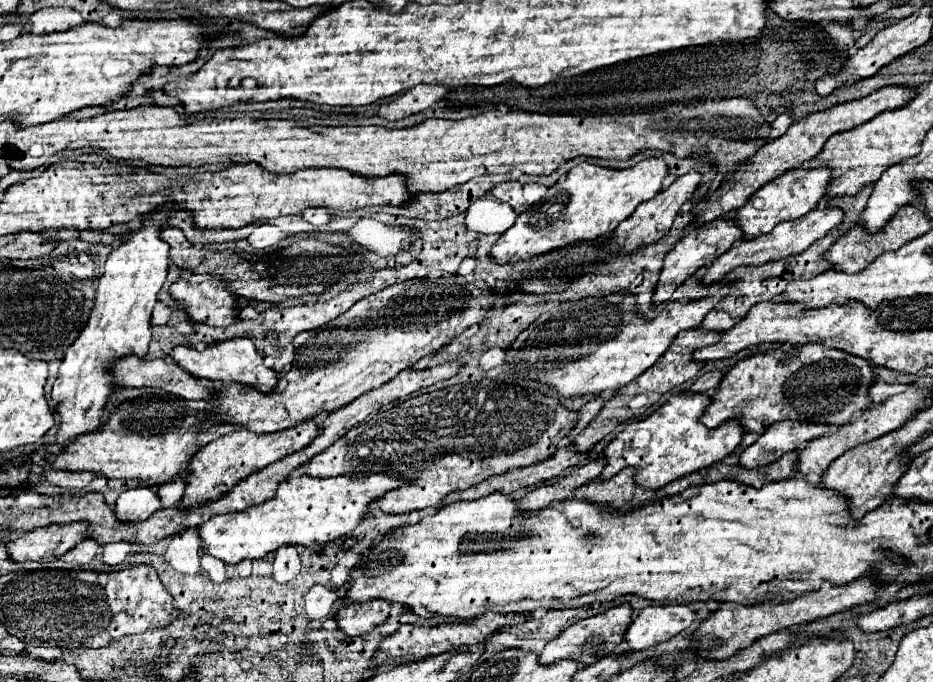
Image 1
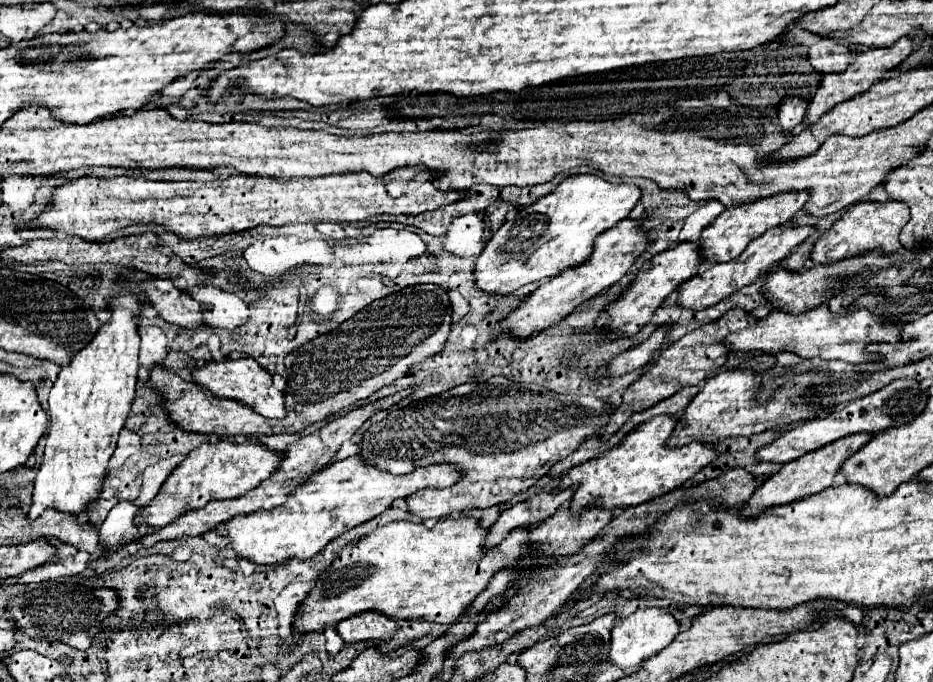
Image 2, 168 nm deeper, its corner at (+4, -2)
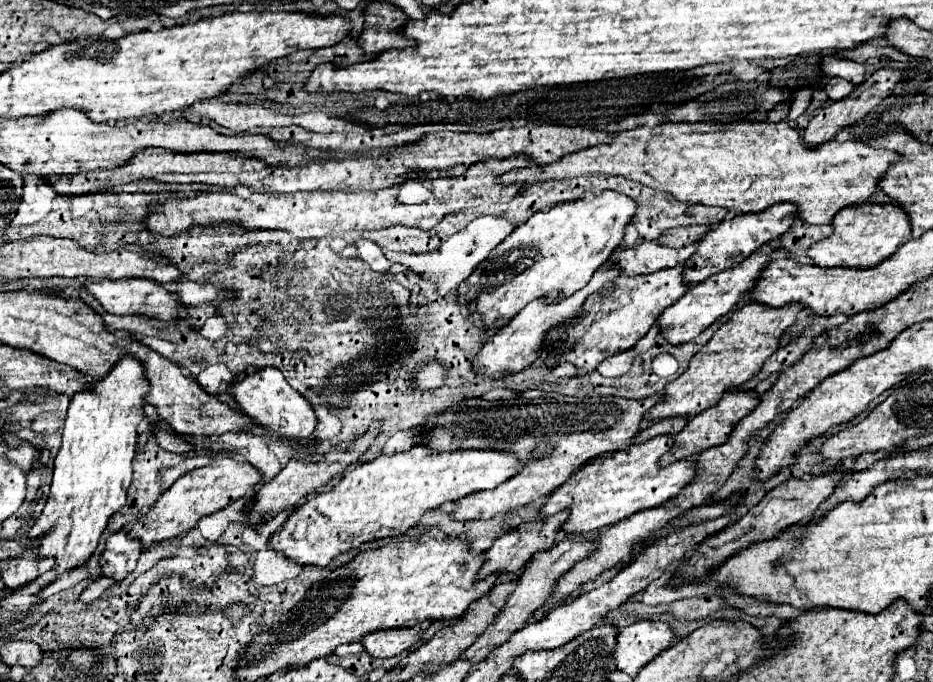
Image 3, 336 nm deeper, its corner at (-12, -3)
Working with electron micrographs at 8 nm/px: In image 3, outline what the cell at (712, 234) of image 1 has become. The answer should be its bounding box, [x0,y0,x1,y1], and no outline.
[544,264,690,376]

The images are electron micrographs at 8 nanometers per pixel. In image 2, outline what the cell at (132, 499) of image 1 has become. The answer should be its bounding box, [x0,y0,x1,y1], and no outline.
[98,503,138,555]

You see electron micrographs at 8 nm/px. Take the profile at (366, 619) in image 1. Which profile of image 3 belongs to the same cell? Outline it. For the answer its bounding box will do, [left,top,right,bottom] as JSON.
[362,626,420,658]

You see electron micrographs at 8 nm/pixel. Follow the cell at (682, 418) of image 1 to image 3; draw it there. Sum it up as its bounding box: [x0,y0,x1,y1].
[542,434,696,532]

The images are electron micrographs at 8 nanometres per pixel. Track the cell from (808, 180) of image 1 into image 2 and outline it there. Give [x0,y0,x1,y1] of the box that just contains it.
[698,191,808,263]

